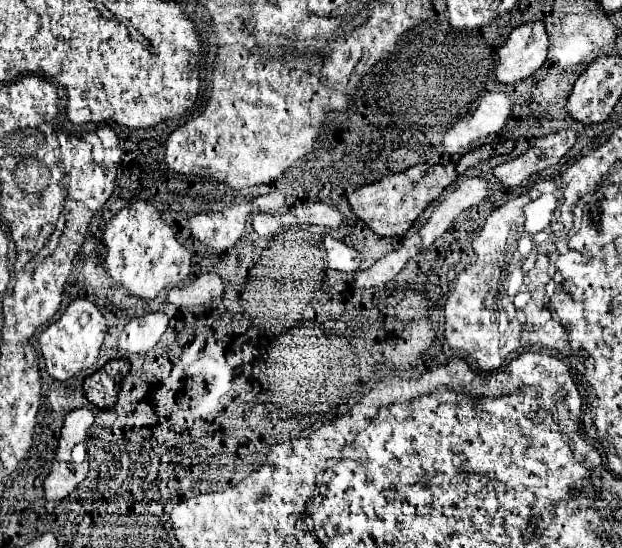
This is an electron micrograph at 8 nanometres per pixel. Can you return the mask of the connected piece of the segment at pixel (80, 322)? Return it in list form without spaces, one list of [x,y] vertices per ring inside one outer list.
[[[74,300],[68,304],[64,314],[52,322],[44,332],[40,332],[38,342],[46,362],[46,370],[54,380],[68,380],[84,368],[90,368],[98,358],[102,340],[106,332],[106,320],[100,310],[88,300]]]

